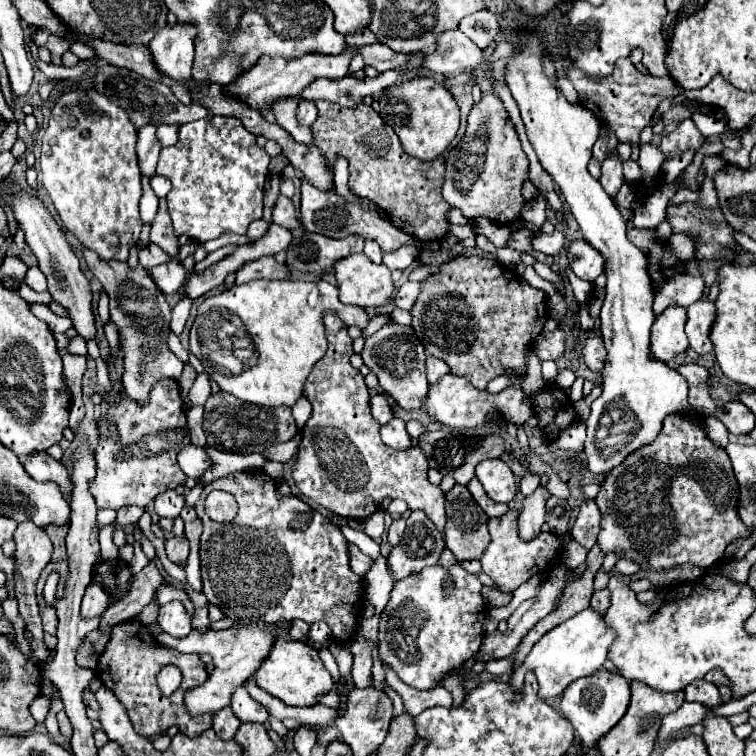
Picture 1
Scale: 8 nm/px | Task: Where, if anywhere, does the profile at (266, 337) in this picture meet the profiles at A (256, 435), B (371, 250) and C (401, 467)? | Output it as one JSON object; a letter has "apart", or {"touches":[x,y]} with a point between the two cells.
{"A":{"touches":[254,403]},"B":"apart","C":{"touches":[327,344]}}

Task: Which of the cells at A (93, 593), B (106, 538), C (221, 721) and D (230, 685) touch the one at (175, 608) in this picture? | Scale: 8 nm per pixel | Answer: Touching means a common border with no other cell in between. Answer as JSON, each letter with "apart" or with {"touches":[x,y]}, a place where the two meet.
{"A":"apart","B":"apart","C":"apart","D":{"touches":[177,637]}}

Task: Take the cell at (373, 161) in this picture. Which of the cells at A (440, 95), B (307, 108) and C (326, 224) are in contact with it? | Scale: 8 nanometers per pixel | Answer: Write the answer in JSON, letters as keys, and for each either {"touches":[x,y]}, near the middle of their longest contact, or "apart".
{"A":{"touches":[401,144]},"B":{"touches":[317,112]},"C":{"touches":[400,229]}}

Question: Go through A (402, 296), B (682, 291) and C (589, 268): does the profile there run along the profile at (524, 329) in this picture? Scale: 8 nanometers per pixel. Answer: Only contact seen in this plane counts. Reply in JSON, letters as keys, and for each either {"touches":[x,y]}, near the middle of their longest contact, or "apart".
{"A":{"touches":[417,296]},"B":"apart","C":"apart"}

